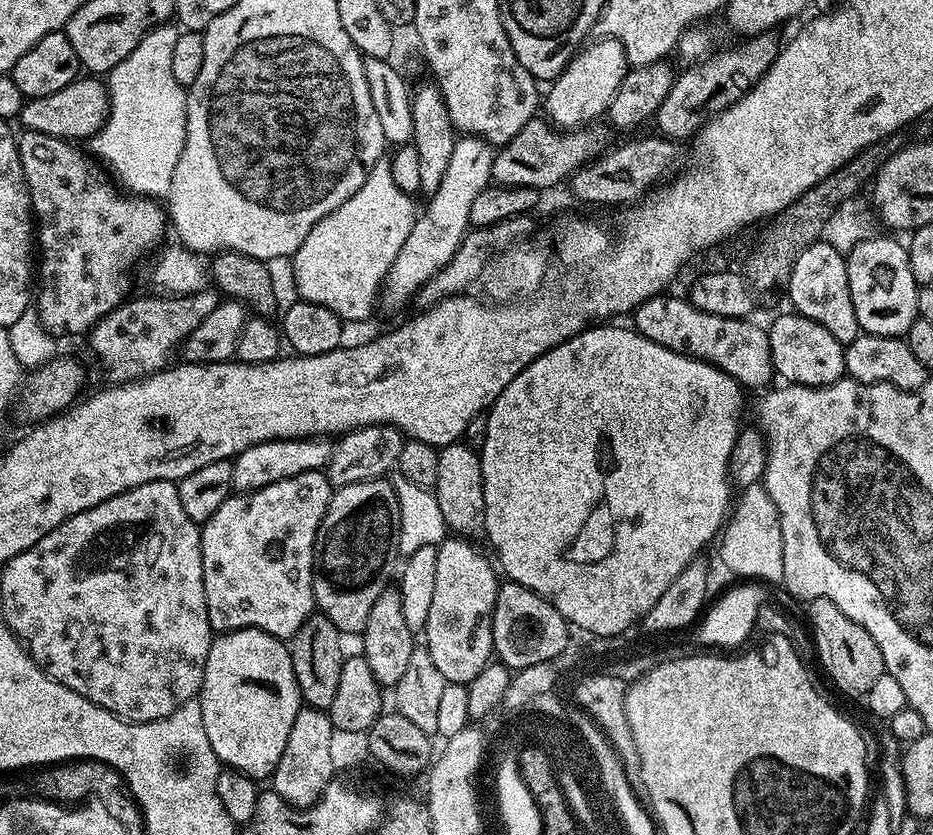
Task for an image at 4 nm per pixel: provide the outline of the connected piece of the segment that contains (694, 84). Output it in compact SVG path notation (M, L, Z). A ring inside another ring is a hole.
M775 31L760 32L757 36L750 36L741 39L741 44L734 48L726 48L722 52L713 51L711 54L687 65L685 72L681 71L676 80L670 86L670 94L666 94L662 106L658 106L654 117L655 131L661 137L677 142L683 142L684 139L695 137L696 133L703 128L707 120L712 119L713 115L722 110L726 110L738 98L742 98L753 86L760 81L766 74L766 70L774 62L782 47L782 40L776 37Z

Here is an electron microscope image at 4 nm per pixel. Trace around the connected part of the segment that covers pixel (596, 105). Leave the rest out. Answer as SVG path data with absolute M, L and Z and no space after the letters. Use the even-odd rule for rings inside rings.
M596 38L596 41L585 43L577 51L576 55L568 61L562 71L556 75L555 80L547 85L546 91L542 96L542 112L549 125L555 126L560 130L571 130L573 128L589 127L596 119L603 117L608 111L608 104L618 92L618 86L622 86L622 78L630 70L626 52L616 40L607 38Z

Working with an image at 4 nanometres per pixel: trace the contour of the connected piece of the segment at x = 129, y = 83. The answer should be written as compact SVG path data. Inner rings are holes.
M167 23L156 25L106 76L110 111L107 122L91 137L91 151L97 161L105 160L112 167L113 174L120 179L121 189L137 196L167 197L174 166L178 166L182 154L188 94L170 70L172 52L180 34L179 27Z

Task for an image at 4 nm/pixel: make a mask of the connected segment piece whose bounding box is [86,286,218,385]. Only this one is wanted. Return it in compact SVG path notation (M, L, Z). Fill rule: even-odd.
M208 286L185 296L152 295L156 296L140 296L137 300L125 299L124 303L103 316L87 333L86 339L92 347L92 356L100 363L100 368L108 379L105 381L109 385L141 380L143 376L169 367L173 359L172 351L175 348L177 351L183 345L194 326L198 326L202 318L207 318L218 302L217 293Z

